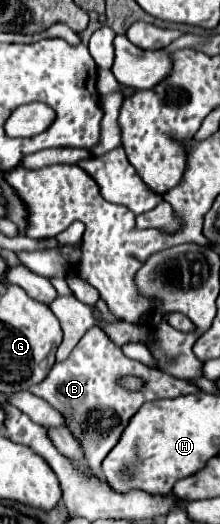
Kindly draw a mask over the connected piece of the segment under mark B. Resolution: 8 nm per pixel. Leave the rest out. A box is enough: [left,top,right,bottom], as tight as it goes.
[30,328,200,472]

